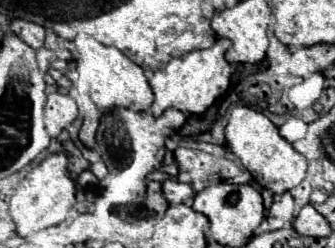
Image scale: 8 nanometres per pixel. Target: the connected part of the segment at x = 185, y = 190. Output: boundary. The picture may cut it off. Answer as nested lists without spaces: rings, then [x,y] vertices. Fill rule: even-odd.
[[[164,181],[162,189],[164,189],[164,197],[168,199],[168,203],[190,203],[190,199],[194,197],[194,189],[186,183]]]

